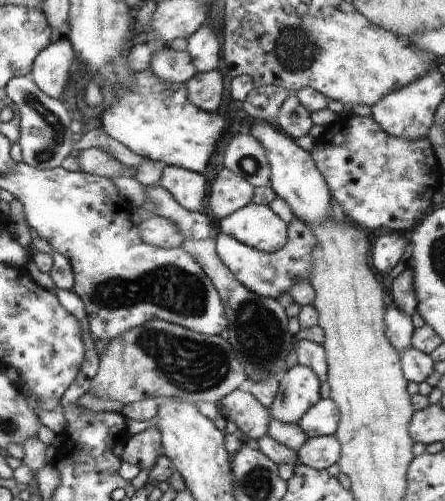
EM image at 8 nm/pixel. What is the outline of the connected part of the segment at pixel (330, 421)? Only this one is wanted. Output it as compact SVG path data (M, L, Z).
M319 399L298 420L298 425L308 434L308 438L334 435L338 427L340 412L333 399Z

